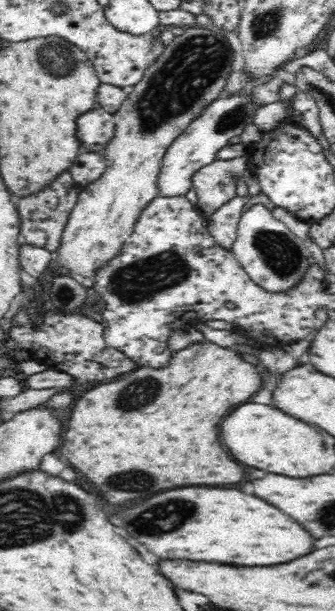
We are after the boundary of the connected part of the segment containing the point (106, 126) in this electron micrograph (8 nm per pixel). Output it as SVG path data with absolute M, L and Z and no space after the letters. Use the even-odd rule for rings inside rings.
M92 109L82 113L76 120L75 138L80 151L99 152L114 137L113 115L104 109Z

